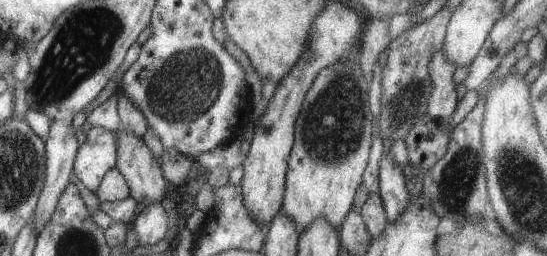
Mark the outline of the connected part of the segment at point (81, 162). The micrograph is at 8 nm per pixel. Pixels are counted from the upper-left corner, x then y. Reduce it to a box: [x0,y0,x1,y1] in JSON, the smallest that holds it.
[73,126,116,194]

